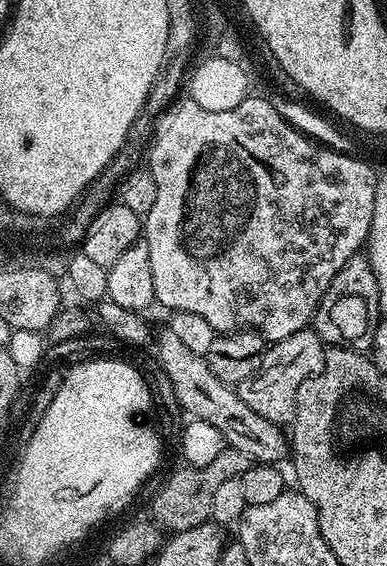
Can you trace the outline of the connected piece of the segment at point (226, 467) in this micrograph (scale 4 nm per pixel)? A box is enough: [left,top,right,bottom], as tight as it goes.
[153,446,251,534]

